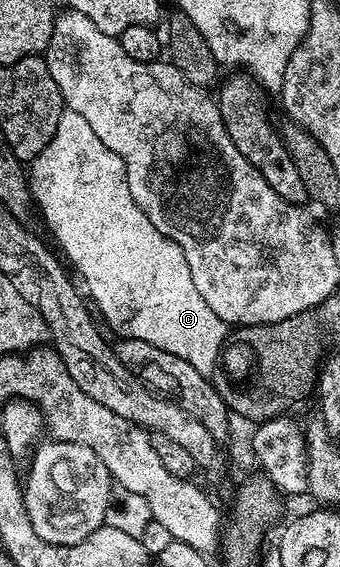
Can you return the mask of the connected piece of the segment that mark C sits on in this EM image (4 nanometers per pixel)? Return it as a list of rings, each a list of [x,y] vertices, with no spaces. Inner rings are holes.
[[[63,110],[60,123],[57,124],[56,133],[48,143],[48,147],[35,157],[31,162],[28,173],[30,179],[31,196],[36,202],[44,215],[61,247],[64,249],[67,257],[72,261],[73,265],[82,275],[93,299],[96,301],[103,317],[107,323],[116,331],[118,335],[134,339],[142,339],[146,343],[152,343],[153,346],[160,347],[161,350],[168,351],[169,354],[177,355],[185,362],[192,363],[192,367],[196,371],[211,378],[214,371],[218,369],[218,364],[221,358],[222,350],[225,348],[230,329],[226,321],[220,319],[212,307],[201,298],[200,291],[196,288],[196,283],[193,282],[191,268],[188,267],[188,261],[184,257],[183,249],[175,243],[174,240],[168,238],[152,223],[143,209],[138,205],[137,201],[132,197],[130,184],[128,184],[127,164],[124,159],[120,158],[114,151],[109,150],[103,142],[96,136],[96,131],[89,125],[88,119],[80,112],[72,110]]]

